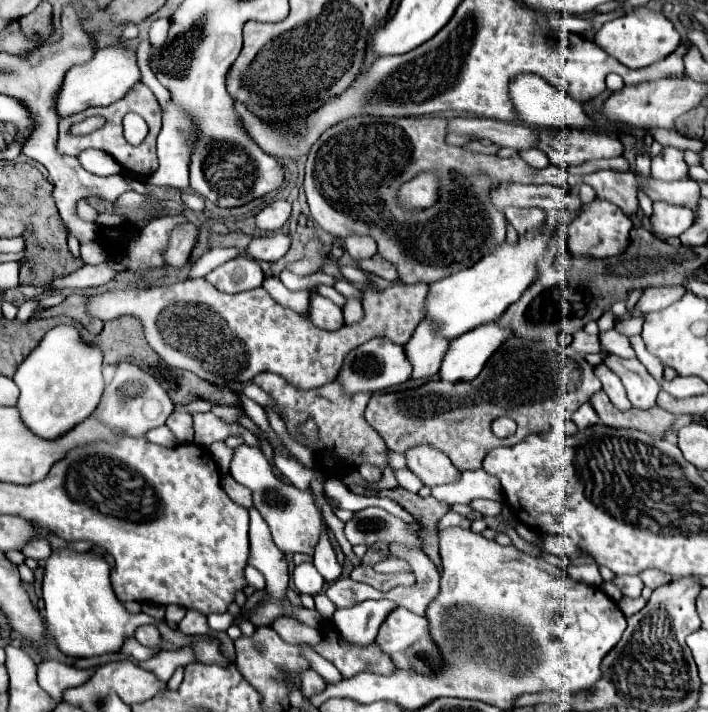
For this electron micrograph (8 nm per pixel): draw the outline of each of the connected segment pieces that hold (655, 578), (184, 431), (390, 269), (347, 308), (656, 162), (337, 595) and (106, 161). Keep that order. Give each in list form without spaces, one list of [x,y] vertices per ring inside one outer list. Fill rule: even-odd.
[[[646,570],[646,572],[640,574],[640,578],[644,580],[644,584],[650,590],[656,590],[656,588],[660,588],[660,586],[664,586],[664,584],[670,582],[670,574],[664,574],[660,570]]]
[[[174,410],[174,412],[168,416],[166,426],[172,430],[172,434],[178,438],[178,442],[192,442],[194,430],[192,430],[192,416],[190,416],[190,414]]]
[[[374,254],[370,260],[360,260],[358,266],[360,266],[360,270],[370,272],[370,274],[376,274],[376,276],[380,276],[380,278],[384,278],[384,280],[398,282],[398,272],[396,272],[396,268],[394,268],[388,260],[380,258],[378,254]]]
[[[346,298],[346,304],[342,310],[344,310],[346,324],[354,324],[354,320],[362,318],[362,304],[358,298]]]
[[[672,146],[652,158],[652,176],[658,180],[682,180],[688,176],[688,166],[682,158],[682,152]]]
[[[340,578],[326,588],[326,596],[334,602],[336,608],[348,608],[348,606],[354,606],[370,598],[380,598],[384,596],[384,592],[378,592],[372,586],[354,582],[350,578]]]
[[[84,150],[78,156],[82,168],[86,168],[88,172],[96,172],[98,176],[112,176],[112,174],[120,174],[120,164],[116,164],[116,160],[102,152],[102,150]]]

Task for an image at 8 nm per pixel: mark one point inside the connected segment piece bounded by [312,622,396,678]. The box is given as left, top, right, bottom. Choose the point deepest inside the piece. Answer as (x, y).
(350, 659)

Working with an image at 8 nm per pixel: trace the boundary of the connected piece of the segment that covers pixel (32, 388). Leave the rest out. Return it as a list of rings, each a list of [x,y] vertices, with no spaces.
[[[56,326],[20,364],[12,380],[20,388],[16,408],[24,426],[38,438],[56,440],[84,422],[98,406],[104,390],[102,352],[90,344],[84,344],[74,326]]]

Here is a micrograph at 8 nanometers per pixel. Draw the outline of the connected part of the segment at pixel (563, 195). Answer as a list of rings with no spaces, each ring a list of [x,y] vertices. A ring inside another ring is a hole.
[[[502,184],[492,192],[492,202],[496,208],[504,210],[506,206],[518,208],[540,208],[540,210],[568,210],[578,212],[582,202],[578,192],[566,192],[552,184],[524,186],[524,184]]]

